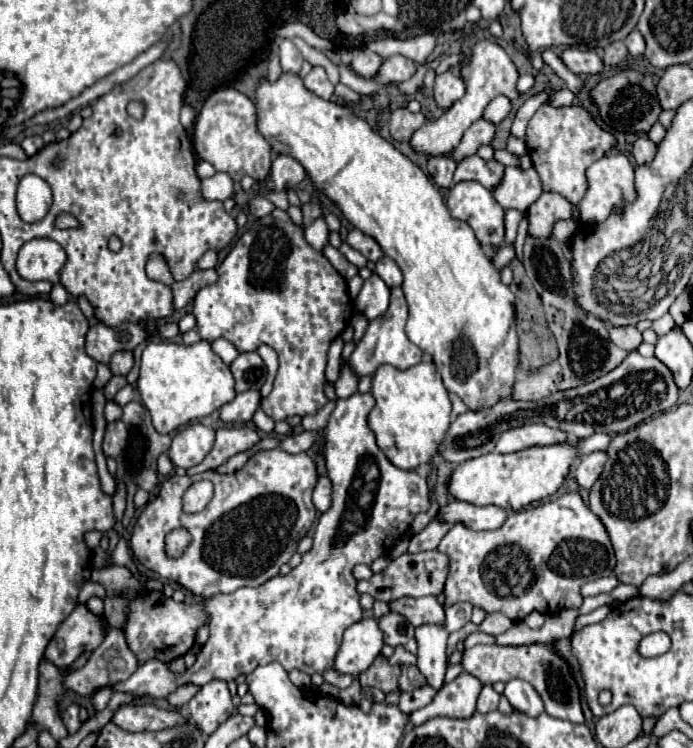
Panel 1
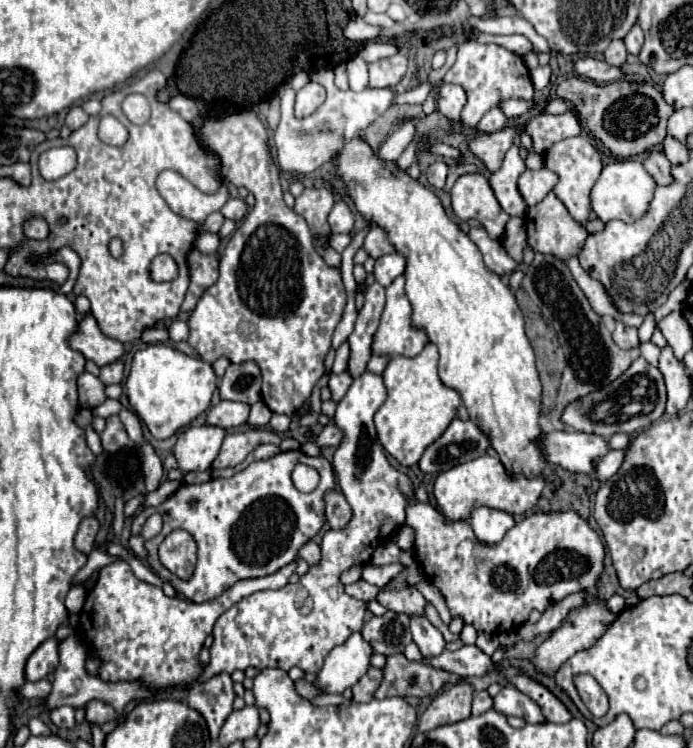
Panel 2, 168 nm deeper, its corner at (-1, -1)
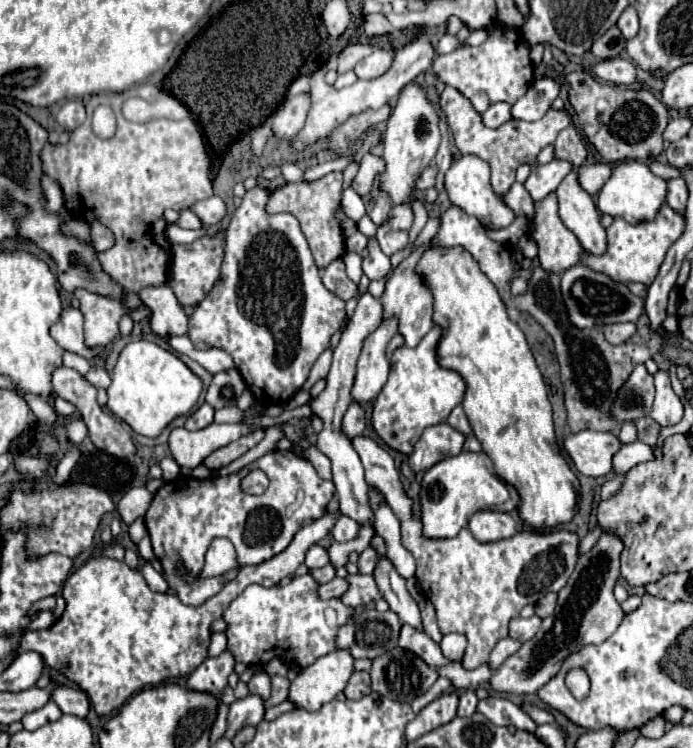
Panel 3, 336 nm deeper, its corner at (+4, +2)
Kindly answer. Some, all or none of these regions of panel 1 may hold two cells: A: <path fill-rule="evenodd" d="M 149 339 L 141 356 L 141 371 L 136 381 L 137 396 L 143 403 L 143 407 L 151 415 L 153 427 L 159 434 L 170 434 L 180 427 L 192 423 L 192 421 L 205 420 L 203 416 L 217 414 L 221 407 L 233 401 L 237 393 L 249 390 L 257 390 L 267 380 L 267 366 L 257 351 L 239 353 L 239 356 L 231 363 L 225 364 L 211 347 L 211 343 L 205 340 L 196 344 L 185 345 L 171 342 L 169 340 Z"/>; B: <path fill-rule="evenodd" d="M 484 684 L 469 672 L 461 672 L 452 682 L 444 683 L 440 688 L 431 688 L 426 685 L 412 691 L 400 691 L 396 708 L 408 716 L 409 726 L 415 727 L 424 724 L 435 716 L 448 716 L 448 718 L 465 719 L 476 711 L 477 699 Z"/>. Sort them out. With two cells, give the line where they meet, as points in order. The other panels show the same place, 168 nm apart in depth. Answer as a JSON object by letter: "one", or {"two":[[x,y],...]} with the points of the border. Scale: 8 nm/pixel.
{"A":{"two":[[230,365],[229,371],[232,374],[234,389],[237,392]]},"B":{"two":[[437,688],[433,697],[425,705],[414,710],[408,716]]}}

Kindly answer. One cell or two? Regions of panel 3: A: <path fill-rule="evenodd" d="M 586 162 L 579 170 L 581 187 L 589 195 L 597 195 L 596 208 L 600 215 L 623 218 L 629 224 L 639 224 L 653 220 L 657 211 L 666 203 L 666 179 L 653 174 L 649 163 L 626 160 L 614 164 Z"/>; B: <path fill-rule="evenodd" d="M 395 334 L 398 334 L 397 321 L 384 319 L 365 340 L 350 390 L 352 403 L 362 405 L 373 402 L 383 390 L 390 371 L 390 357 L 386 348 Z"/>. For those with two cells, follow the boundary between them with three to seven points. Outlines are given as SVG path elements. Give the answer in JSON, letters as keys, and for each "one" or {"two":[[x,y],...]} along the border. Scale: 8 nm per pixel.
{"A":{"two":[[612,164],[611,172],[598,192]]},"B":"one"}

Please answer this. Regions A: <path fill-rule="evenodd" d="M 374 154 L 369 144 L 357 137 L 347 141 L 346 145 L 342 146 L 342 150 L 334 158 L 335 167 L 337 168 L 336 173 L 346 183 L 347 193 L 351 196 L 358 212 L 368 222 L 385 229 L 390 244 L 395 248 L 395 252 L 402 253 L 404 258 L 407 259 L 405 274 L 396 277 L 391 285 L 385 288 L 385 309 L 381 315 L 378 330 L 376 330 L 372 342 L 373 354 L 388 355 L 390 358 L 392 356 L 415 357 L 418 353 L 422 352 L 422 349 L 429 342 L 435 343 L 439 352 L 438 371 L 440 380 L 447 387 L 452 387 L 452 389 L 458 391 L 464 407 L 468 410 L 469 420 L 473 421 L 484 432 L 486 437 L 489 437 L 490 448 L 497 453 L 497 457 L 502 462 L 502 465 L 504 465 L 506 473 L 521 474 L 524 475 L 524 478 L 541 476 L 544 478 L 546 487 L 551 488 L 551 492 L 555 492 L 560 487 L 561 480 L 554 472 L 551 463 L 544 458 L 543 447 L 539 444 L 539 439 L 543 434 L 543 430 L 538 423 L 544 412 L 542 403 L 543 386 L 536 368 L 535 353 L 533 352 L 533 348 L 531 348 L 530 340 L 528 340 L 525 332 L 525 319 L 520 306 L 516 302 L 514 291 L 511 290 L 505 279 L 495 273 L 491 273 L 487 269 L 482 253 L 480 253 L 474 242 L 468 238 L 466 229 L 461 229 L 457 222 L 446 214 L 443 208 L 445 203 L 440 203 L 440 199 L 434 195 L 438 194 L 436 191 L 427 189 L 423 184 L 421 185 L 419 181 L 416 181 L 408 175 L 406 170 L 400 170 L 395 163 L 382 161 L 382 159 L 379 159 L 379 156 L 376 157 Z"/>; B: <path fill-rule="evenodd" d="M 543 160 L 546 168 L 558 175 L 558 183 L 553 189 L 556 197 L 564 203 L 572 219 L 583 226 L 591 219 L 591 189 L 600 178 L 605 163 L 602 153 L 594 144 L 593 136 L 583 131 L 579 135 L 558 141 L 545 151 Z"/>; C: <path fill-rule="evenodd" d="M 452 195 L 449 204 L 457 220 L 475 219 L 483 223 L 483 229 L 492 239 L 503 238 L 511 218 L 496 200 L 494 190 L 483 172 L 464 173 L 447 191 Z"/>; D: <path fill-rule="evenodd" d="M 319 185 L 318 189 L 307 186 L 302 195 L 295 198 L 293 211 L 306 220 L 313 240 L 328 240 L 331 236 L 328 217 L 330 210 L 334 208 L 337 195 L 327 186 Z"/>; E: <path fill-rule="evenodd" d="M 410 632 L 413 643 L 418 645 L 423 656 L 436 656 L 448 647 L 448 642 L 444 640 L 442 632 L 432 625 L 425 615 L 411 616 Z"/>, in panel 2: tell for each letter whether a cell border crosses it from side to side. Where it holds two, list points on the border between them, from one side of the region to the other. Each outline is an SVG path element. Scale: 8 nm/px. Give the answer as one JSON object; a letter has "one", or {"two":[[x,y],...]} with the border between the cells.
{"A":{"two":[[405,274],[404,294],[411,305],[411,321],[425,331],[429,341]]},"B":"one","C":"one","D":"one","E":"one"}

